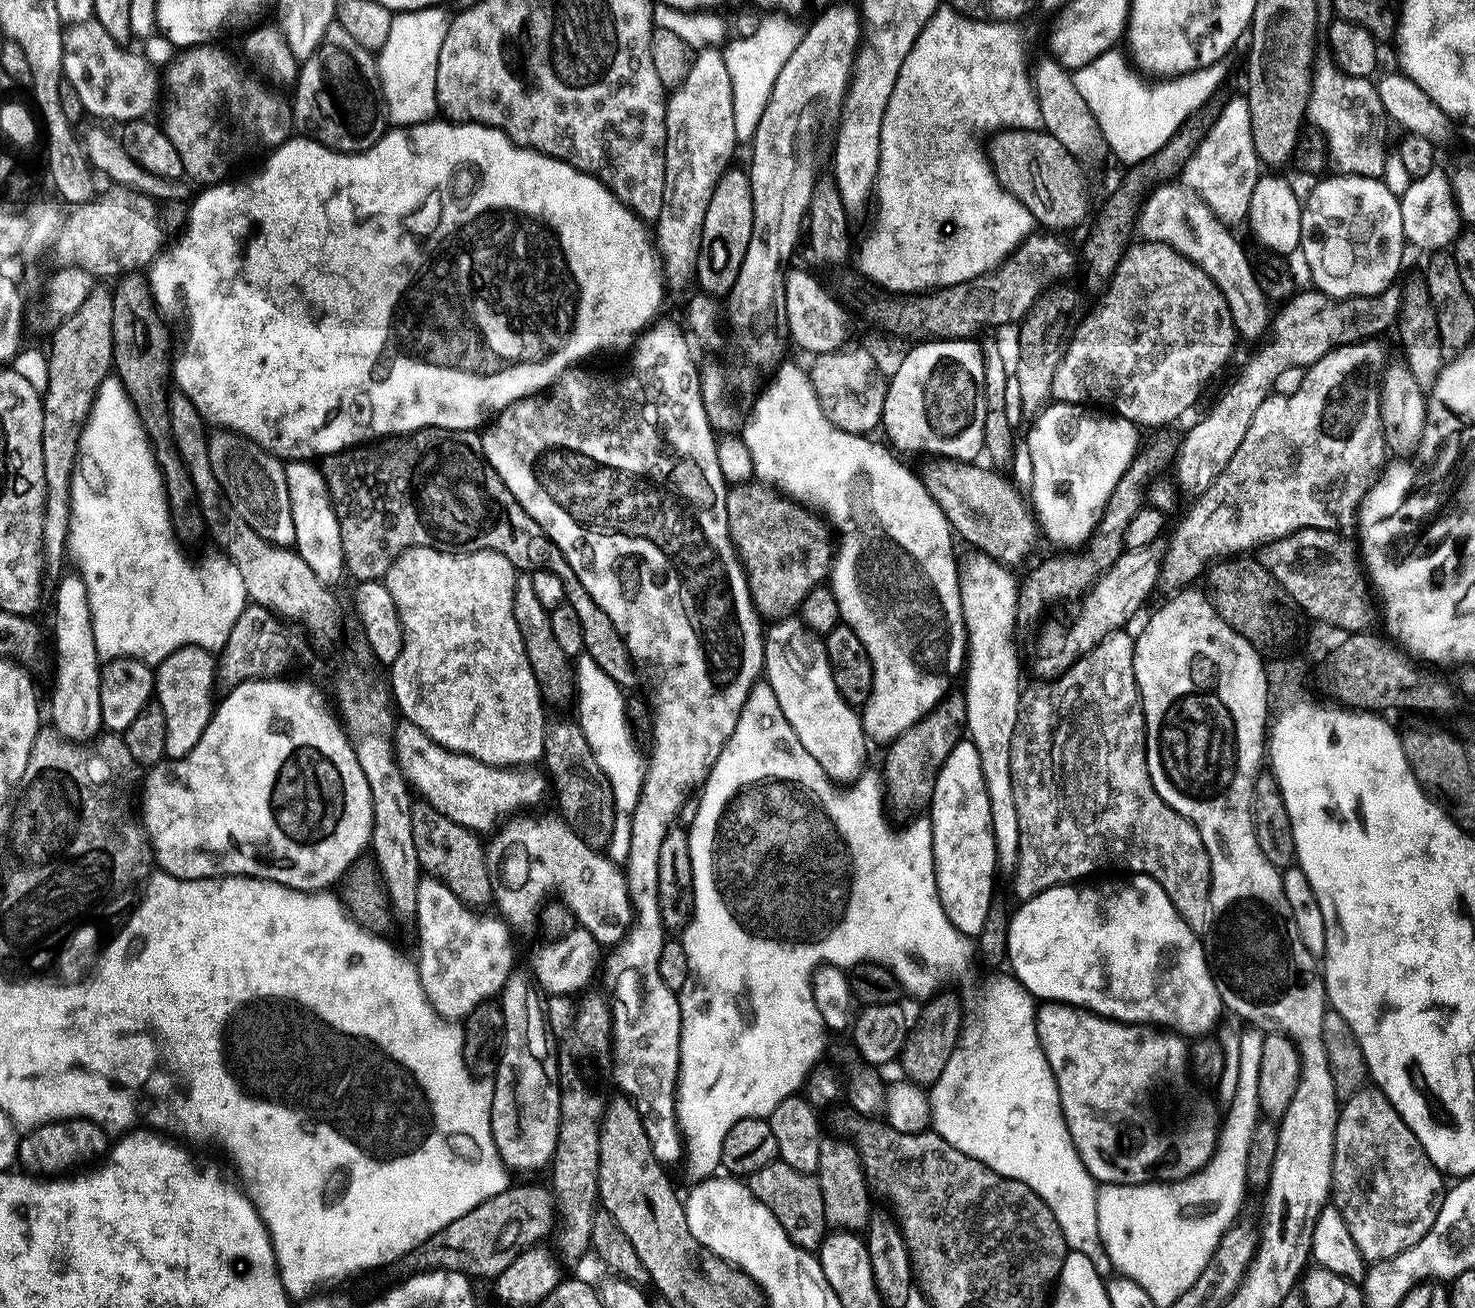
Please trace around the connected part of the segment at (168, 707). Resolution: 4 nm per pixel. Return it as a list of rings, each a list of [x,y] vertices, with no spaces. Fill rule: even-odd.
[[[188,644],[184,648],[174,650],[155,665],[156,686],[154,700],[162,706],[162,714],[166,714],[166,750],[168,760],[181,760],[198,746],[198,738],[206,730],[214,711],[212,691],[218,688],[216,679],[217,657],[211,656],[208,648],[198,648]]]

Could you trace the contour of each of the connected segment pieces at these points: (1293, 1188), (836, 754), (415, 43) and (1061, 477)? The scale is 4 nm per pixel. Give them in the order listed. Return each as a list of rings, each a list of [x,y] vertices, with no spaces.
[[[1326,1070],[1301,1071],[1298,1090],[1294,1090],[1286,1114],[1278,1120],[1278,1154],[1262,1200],[1264,1212],[1269,1208],[1317,1208],[1321,1213],[1325,1211],[1332,1186],[1332,1151],[1336,1148],[1337,1119],[1338,1097],[1334,1078],[1330,1078]]]
[[[795,615],[767,625],[764,637],[764,671],[767,687],[774,690],[778,706],[788,725],[794,730],[798,742],[806,746],[810,758],[822,766],[833,782],[851,779],[864,766],[864,740],[866,733],[862,716],[853,705],[844,701],[834,686],[830,662],[826,658],[824,641],[808,629],[808,625]]]
[[[439,6],[420,8],[416,12],[398,12],[393,15],[390,34],[386,34],[384,47],[378,53],[382,104],[387,109],[387,119],[393,125],[427,124],[437,115],[438,54],[446,38],[449,19],[449,13],[444,13]]]
[[[1049,403],[1048,407],[1040,413],[1039,416],[1031,423],[1028,432],[1028,464],[1032,467],[1032,496],[1030,492],[1030,502],[1038,515],[1041,527],[1044,529],[1045,535],[1049,536],[1056,544],[1068,544],[1064,546],[1074,546],[1070,544],[1081,545],[1088,536],[1091,535],[1096,524],[1100,521],[1100,515],[1104,512],[1106,502],[1110,498],[1110,494],[1114,490],[1114,486],[1120,481],[1120,475],[1128,469],[1134,455],[1134,447],[1132,448],[1132,431],[1134,425],[1131,420],[1122,420],[1119,416],[1112,414],[1108,416],[1091,416],[1084,408],[1079,408],[1076,404],[1056,404]]]

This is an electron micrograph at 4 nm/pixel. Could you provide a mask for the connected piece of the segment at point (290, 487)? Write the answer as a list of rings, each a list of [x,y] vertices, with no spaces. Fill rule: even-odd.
[[[294,460],[284,464],[286,490],[290,494],[290,514],[294,518],[294,545],[296,553],[314,570],[323,584],[334,586],[340,575],[345,575],[346,561],[342,550],[340,516],[337,505],[332,502],[328,482],[323,471],[315,463]]]

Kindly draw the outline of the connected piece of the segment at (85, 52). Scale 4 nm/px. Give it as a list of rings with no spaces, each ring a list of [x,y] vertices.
[[[95,18],[83,20],[65,31],[63,79],[74,82],[89,117],[101,116],[104,120],[119,122],[145,119],[160,92],[156,72],[153,64],[139,51],[131,52],[121,41],[110,38]]]

